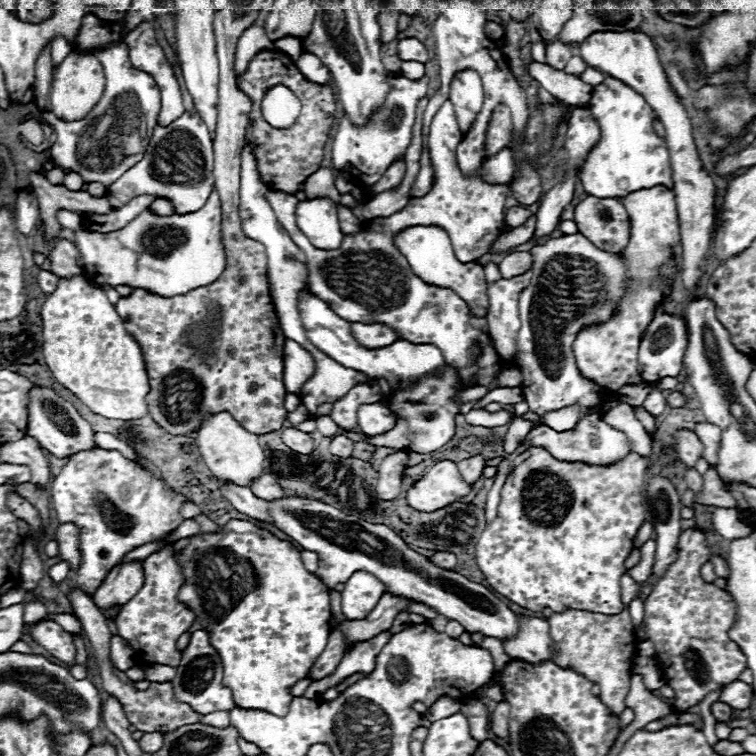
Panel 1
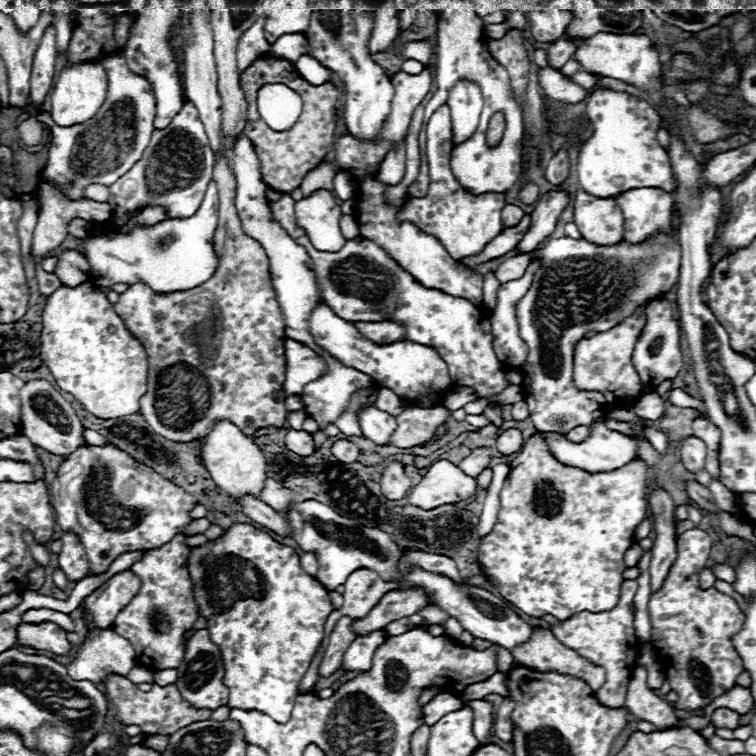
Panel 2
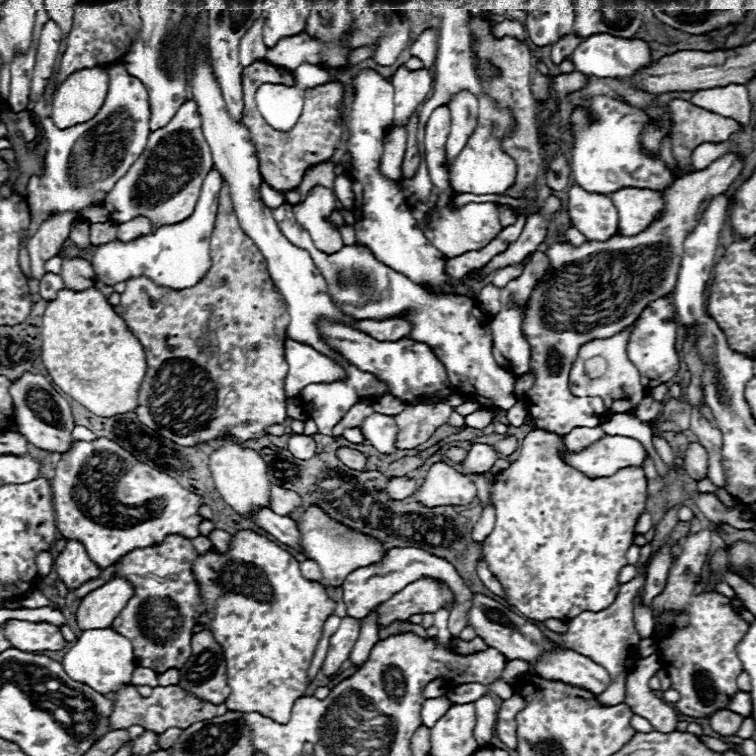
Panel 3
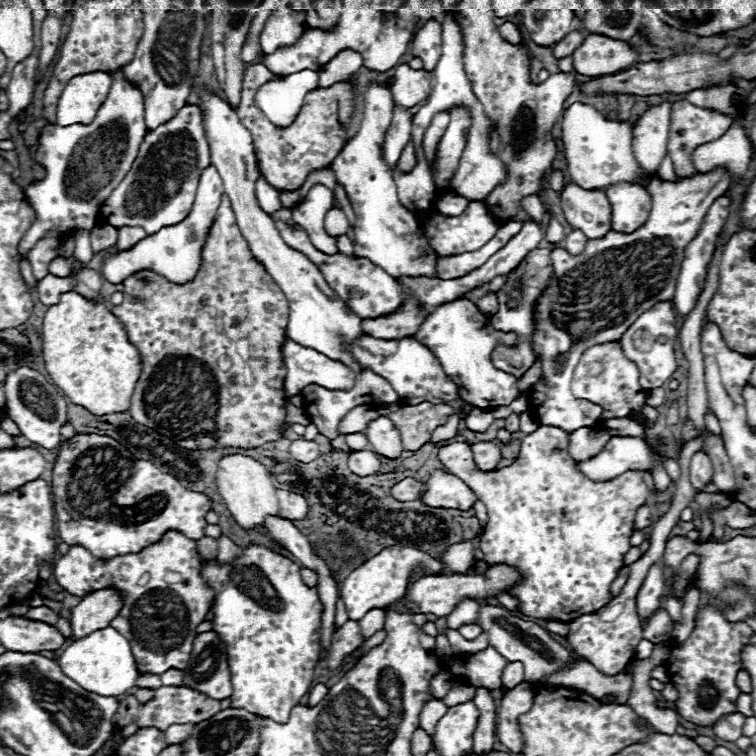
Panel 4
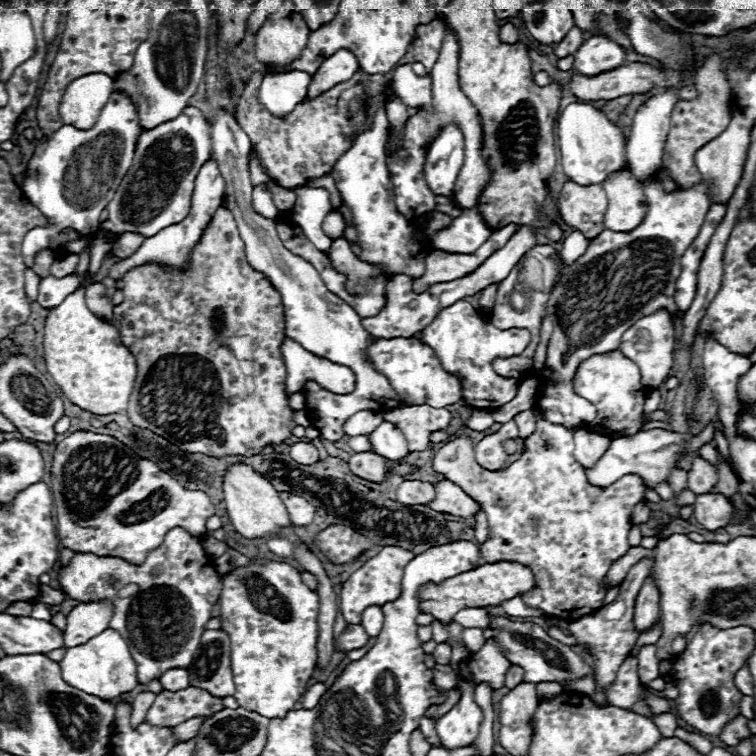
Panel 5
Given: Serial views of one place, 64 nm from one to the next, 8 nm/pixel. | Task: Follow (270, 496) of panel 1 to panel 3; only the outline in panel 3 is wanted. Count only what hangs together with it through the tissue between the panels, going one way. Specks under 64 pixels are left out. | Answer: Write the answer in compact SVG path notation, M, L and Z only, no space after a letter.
M272 486L270 494L272 494L272 510L278 512L280 516L290 516L292 512L296 512L304 506L302 498L296 492L286 490L282 486Z

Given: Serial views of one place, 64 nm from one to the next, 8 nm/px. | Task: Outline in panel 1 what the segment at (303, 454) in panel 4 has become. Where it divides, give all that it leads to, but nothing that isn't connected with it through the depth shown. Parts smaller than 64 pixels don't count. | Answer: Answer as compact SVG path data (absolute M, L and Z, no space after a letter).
M286 428L286 430L282 432L282 442L284 442L290 450L294 450L294 452L298 452L298 454L310 454L310 452L316 450L316 444L314 444L314 440L310 438L310 434L300 432L300 430L296 430L296 428Z

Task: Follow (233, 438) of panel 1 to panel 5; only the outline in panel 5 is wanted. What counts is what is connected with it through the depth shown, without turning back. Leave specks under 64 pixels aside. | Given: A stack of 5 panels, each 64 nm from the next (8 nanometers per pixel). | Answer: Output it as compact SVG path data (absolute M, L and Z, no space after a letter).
M242 464L232 466L232 470L224 478L222 488L224 488L224 504L226 504L226 512L230 516L230 522L232 522L234 530L240 532L244 538L254 540L254 538L280 536L282 528L292 526L290 516L288 516L282 500L278 498L278 492L274 490L274 486L266 478L256 474L250 466L242 466Z

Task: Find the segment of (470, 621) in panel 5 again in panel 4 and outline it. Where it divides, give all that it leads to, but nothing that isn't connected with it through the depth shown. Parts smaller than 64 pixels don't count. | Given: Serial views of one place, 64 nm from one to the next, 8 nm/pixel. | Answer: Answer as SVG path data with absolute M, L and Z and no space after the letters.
M464 600L460 606L456 606L456 610L448 616L448 628L458 630L460 626L466 624L476 624L478 622L478 612L480 612L480 604L474 600Z

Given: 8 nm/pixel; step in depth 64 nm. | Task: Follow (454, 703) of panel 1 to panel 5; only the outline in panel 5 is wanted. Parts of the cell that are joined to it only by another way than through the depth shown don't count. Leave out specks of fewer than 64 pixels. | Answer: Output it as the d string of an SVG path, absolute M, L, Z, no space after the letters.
M422 718L422 720L420 720L420 726L418 726L418 728L420 728L420 730L422 730L422 734L426 736L426 740L428 740L428 742L430 742L430 744L436 748L436 746L440 746L440 744L438 744L438 736L436 736L436 728L434 728L434 724L436 724L434 720Z

